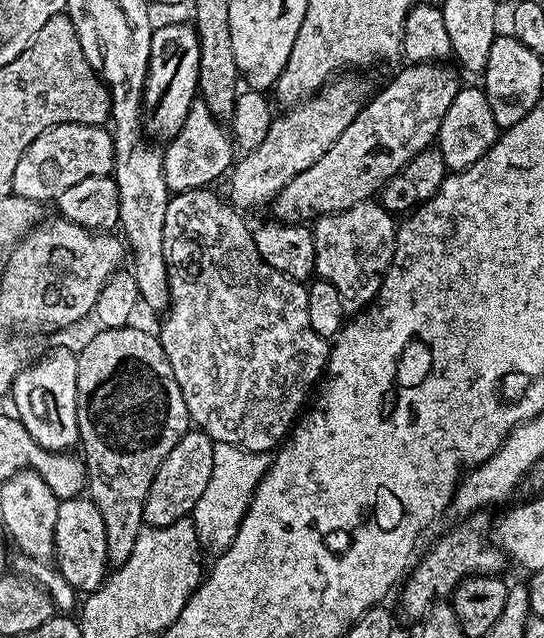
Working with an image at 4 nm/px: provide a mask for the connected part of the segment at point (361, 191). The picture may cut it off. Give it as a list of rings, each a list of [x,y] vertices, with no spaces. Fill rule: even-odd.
[[[436,63],[433,65],[404,64],[402,66],[404,69],[401,70],[372,101],[370,98],[370,100],[364,104],[363,108],[359,110],[358,115],[353,119],[353,123],[349,123],[349,127],[345,127],[345,131],[341,131],[341,139],[337,139],[337,143],[333,143],[333,147],[329,147],[329,151],[325,151],[325,155],[321,155],[321,159],[317,159],[317,163],[313,163],[313,167],[308,167],[307,170],[301,171],[301,175],[294,177],[282,191],[276,194],[273,198],[273,206],[275,205],[276,213],[274,213],[274,216],[283,223],[311,223],[330,213],[340,213],[349,207],[353,207],[357,203],[372,200],[372,198],[382,190],[383,185],[389,179],[393,179],[393,175],[397,175],[397,171],[401,171],[401,167],[405,167],[418,153],[428,148],[428,146],[438,138],[441,119],[445,119],[445,111],[449,111],[449,103],[453,103],[457,91],[461,88],[461,81],[459,81],[460,74],[456,72],[454,68],[451,70],[449,66],[450,64],[447,63]]]

